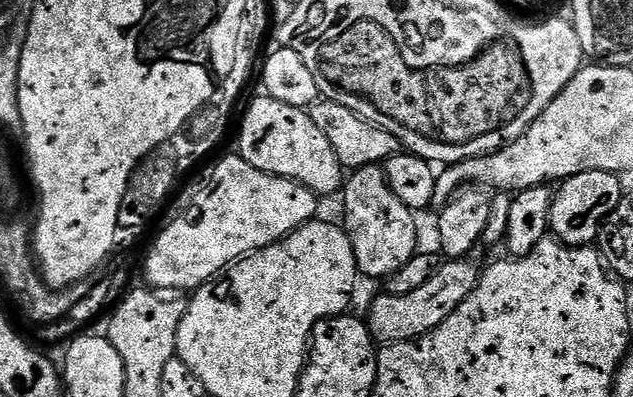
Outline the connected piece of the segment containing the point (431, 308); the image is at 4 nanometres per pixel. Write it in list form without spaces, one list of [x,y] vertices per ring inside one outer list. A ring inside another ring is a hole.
[[[464,258],[443,262],[447,264],[440,263],[433,278],[429,278],[425,286],[417,286],[413,294],[380,294],[367,312],[365,328],[371,333],[371,339],[379,346],[400,344],[421,338],[437,326],[441,326],[441,322],[445,322],[445,318],[449,318],[449,314],[453,314],[453,310],[457,310],[457,306],[461,306],[461,302],[465,302],[465,298],[469,298],[469,294],[473,294],[473,290],[479,284],[480,265],[470,264],[471,262],[470,259]]]

